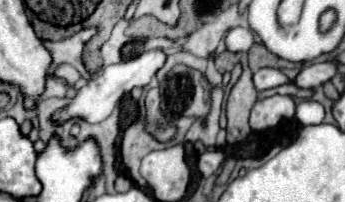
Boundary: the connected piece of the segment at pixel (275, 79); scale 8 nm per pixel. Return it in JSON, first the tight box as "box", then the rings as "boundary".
{"box":[253,69,289,91],"boundary":[[[259,69],[253,75],[253,83],[255,83],[257,91],[265,91],[265,89],[273,89],[279,85],[287,85],[289,77],[279,69]]]}

